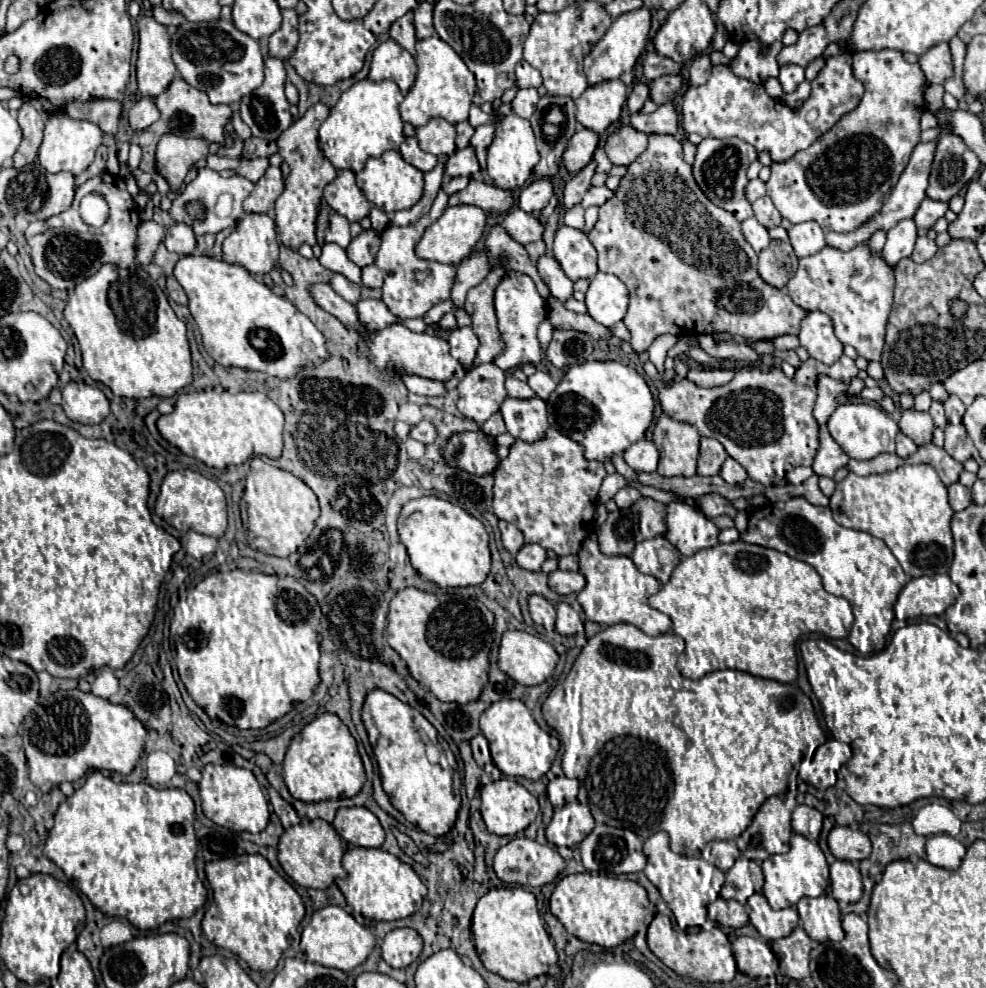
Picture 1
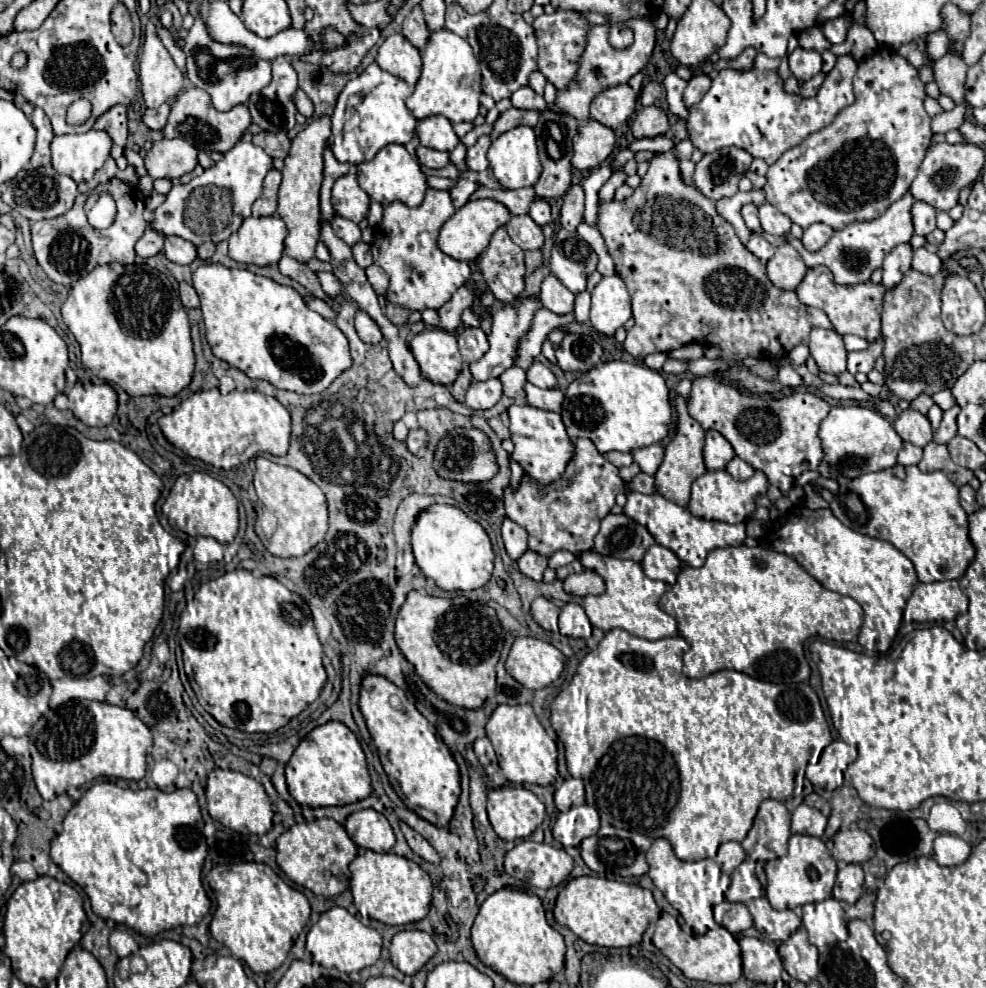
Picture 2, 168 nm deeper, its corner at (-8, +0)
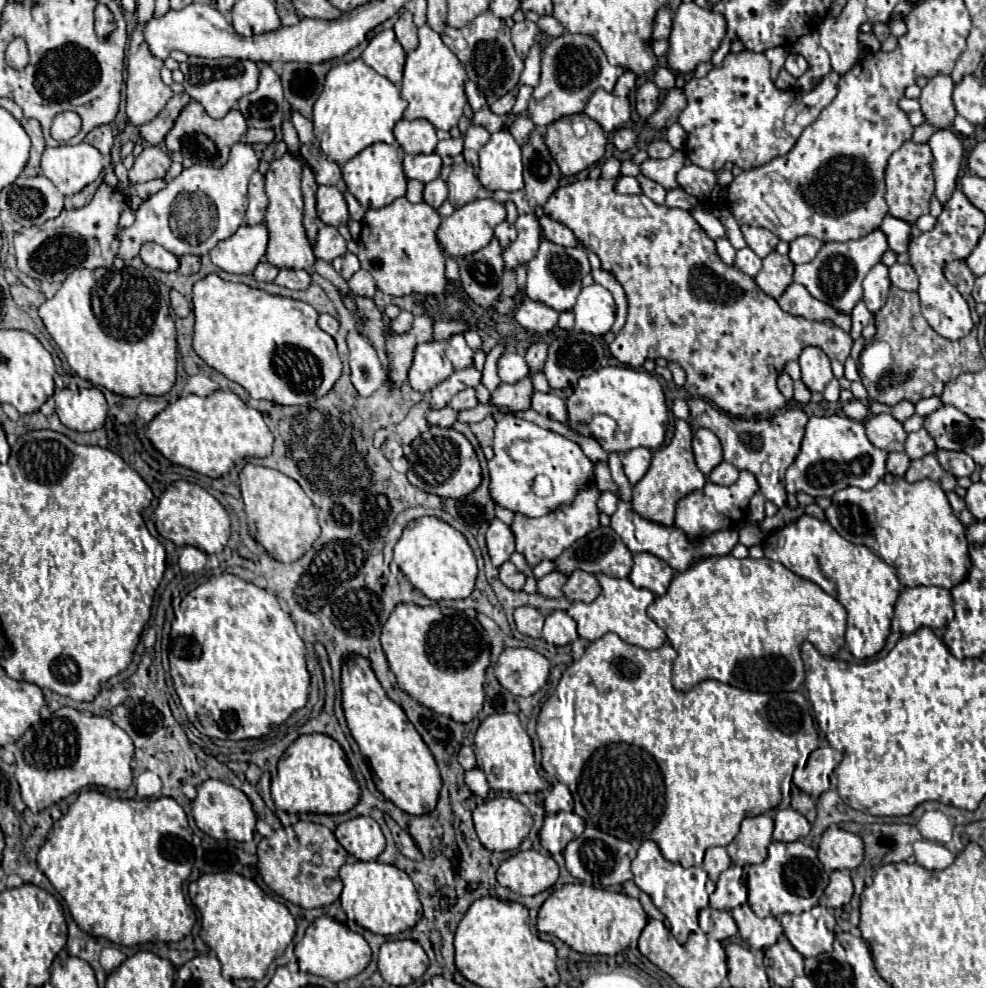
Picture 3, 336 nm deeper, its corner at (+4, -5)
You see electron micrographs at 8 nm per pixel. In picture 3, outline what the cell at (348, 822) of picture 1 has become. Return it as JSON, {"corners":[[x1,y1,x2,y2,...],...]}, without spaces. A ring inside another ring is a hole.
{"corners":[[354,817,340,823,334,831,338,843,356,859,372,861,384,851,384,835,372,817]]}

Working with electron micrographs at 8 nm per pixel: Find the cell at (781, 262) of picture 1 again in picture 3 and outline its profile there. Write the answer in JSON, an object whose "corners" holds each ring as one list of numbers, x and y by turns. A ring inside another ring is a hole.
{"corners":[[772,251,768,257,764,257,762,269,754,279,766,295,780,299,780,295,792,283,792,273,794,273,794,263,790,261,790,257]]}

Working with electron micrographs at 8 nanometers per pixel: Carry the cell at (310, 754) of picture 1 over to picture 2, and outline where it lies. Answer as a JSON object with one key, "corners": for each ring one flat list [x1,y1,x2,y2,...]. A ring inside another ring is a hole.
{"corners":[[328,722,314,728,294,750,286,764,286,782,300,806,344,806,370,796,370,774,358,738,342,722]]}

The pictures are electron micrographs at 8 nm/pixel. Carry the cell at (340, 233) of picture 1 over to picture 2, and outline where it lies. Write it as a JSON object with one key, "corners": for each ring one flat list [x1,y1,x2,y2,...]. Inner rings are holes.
{"corners":[[334,216,332,220,332,230,338,238,342,238,348,246,354,246,356,242,360,242,360,228,358,224,354,224,352,220,346,220,342,216]]}

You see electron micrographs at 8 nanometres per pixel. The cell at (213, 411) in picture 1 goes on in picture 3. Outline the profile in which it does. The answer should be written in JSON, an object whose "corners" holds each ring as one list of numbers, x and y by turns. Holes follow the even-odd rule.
{"corners":[[216,391,210,397,188,395,170,403,146,427,146,437,172,463,208,477,222,477,240,459,268,457,274,435,258,409,248,407,236,393]]}

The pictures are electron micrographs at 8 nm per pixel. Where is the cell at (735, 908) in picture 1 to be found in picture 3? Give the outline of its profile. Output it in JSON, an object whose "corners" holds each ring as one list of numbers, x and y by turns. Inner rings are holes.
{"corners":[[706,907,699,913,699,926,703,932,712,935,718,941,724,941,736,935,736,921,728,911,721,911]]}

